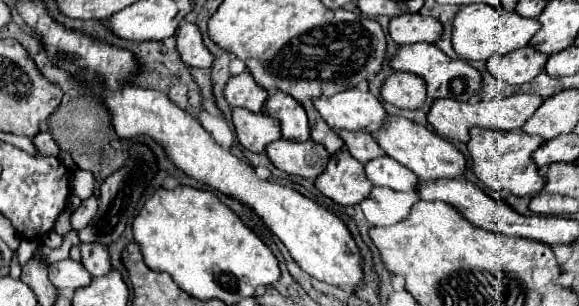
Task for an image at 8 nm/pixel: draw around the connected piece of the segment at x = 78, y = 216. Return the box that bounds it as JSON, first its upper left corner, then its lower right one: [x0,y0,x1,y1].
[70,195,98,231]

